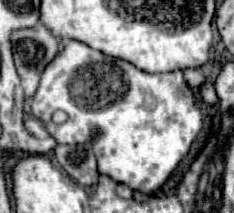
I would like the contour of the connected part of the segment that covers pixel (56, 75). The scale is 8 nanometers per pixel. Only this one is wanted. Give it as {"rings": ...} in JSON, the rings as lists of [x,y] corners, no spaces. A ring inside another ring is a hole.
{"rings":[[[74,39],[62,47],[62,51],[54,57],[54,61],[50,61],[50,65],[46,65],[40,79],[40,87],[32,101],[32,115],[44,123],[46,131],[58,143],[64,145],[82,145],[90,139],[92,129],[98,129],[100,137],[98,141],[94,141],[92,147],[98,159],[100,175],[108,175],[116,183],[124,183],[130,189],[142,193],[154,193],[164,185],[164,181],[182,161],[182,157],[190,151],[190,145],[194,143],[196,135],[202,131],[204,125],[202,111],[196,107],[190,87],[184,83],[182,71],[150,75],[150,85],[148,85],[148,73],[140,71],[132,63],[124,59],[108,57],[88,47],[86,43]],[[56,109],[68,115],[68,119],[60,125],[52,121],[52,113]]]}

